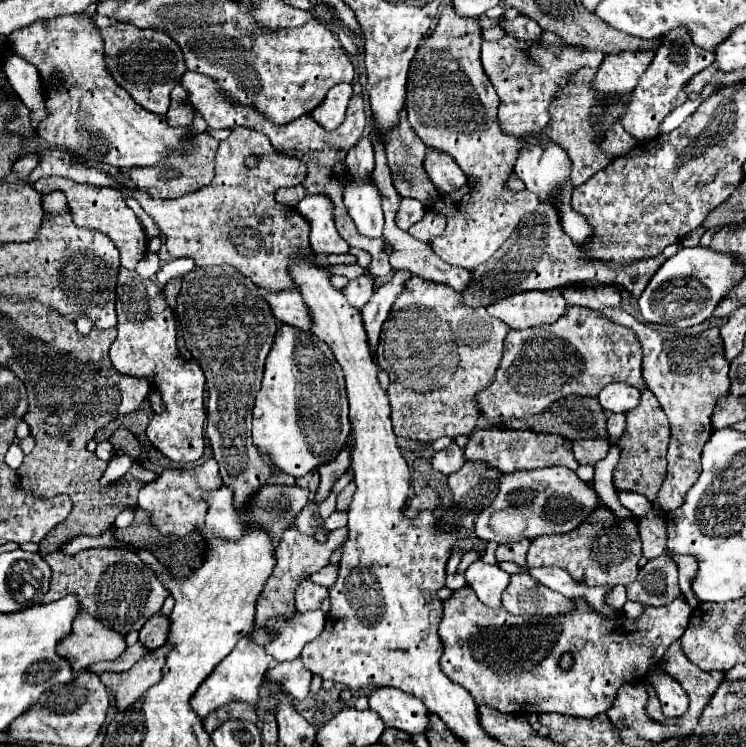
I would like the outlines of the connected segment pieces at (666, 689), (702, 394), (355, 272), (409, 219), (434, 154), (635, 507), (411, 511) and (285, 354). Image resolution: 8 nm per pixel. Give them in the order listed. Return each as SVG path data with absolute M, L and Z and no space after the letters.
M652 670L648 674L648 682L658 692L658 698L662 702L662 712L666 716L682 716L688 710L688 694L674 678L664 678L660 670Z
M606 308L600 314L620 322L636 330L640 344L644 348L644 362L642 362L642 376L646 386L658 398L662 410L670 420L670 448L668 448L668 478L660 490L658 508L662 512L672 512L684 504L686 492L694 486L700 476L700 454L704 444L712 436L710 416L718 404L718 398L726 396L730 390L728 380L728 360L724 356L724 342L720 336L720 328L708 328L700 332L700 336L682 336L668 330L656 330L648 324L638 322L624 310Z
M358 264L334 265L327 268L327 270L332 274L346 276L348 280L356 280L358 276L362 276L362 274L364 274L364 268L360 268Z
M402 198L400 210L396 214L396 226L400 230L408 230L412 224L416 224L418 220L422 220L424 214L426 214L426 210L424 210L422 202L412 200L412 198Z
M426 148L424 170L434 182L438 190L460 190L464 186L464 172L456 164L456 160L438 148Z
M618 492L618 496L620 496L622 506L628 508L636 518L644 518L648 514L648 510L652 508L652 504L644 496L640 496L636 492L628 492L628 494L620 494Z
M424 488L422 494L410 500L410 506L404 514L408 514L408 518L414 518L420 510L434 510L438 506L440 506L440 498L436 496L436 492L432 492L432 488Z
M282 326L266 358L266 370L252 416L256 448L270 456L282 472L304 476L324 462L330 462L350 434L344 374L332 350L316 340L314 334Z

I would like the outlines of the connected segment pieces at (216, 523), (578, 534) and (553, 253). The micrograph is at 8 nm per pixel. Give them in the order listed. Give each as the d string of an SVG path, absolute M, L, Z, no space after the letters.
M268 484L262 486L256 494L252 494L254 502L250 502L250 508L234 508L234 492L226 486L220 490L214 490L212 494L204 494L208 498L208 514L206 514L206 526L201 531L205 541L218 537L223 541L238 541L248 530L264 530L270 534L270 538L278 540L284 530L288 530L296 516L302 512L306 502L310 500L310 490L300 486L284 486L284 484Z
M602 502L596 510L570 534L550 534L534 538L528 550L530 568L558 566L566 570L576 582L586 586L626 586L638 576L638 562L642 558L642 540L634 518L618 518Z
M544 200L538 204L538 208L532 214L526 214L508 242L500 246L500 250L484 264L476 266L472 270L472 280L462 292L462 304L464 306L490 306L496 300L508 298L512 294L528 292L528 290L552 290L556 286L572 284L572 282L584 282L590 280L592 284L618 284L624 286L634 298L640 298L646 284L650 282L652 274L664 264L664 256L656 256L644 262L632 262L628 266L608 266L602 264L590 264L580 258L580 246L576 246L570 236L562 230L558 208L552 200Z

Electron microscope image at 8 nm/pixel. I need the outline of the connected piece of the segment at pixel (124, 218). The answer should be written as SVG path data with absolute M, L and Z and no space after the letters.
M40 178L34 182L34 188L40 194L48 194L50 190L62 190L68 198L70 210L72 210L72 218L78 226L88 226L94 230L100 230L104 234L108 234L114 244L120 250L120 264L122 268L134 270L138 260L148 252L146 246L146 234L142 230L142 226L138 224L134 212L128 208L126 198L120 190L114 190L110 186L92 186L92 184L78 184L72 180L64 180L64 178Z

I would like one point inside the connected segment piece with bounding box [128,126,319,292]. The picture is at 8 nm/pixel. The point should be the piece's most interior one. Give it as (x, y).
(235, 220)

